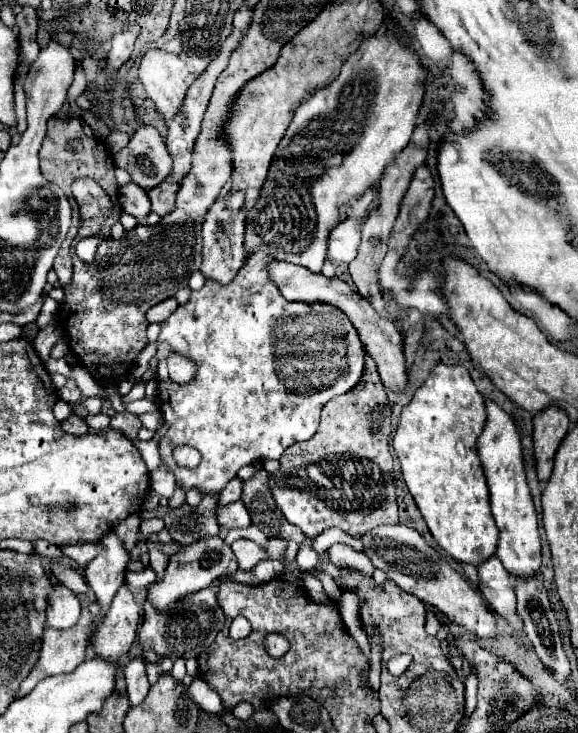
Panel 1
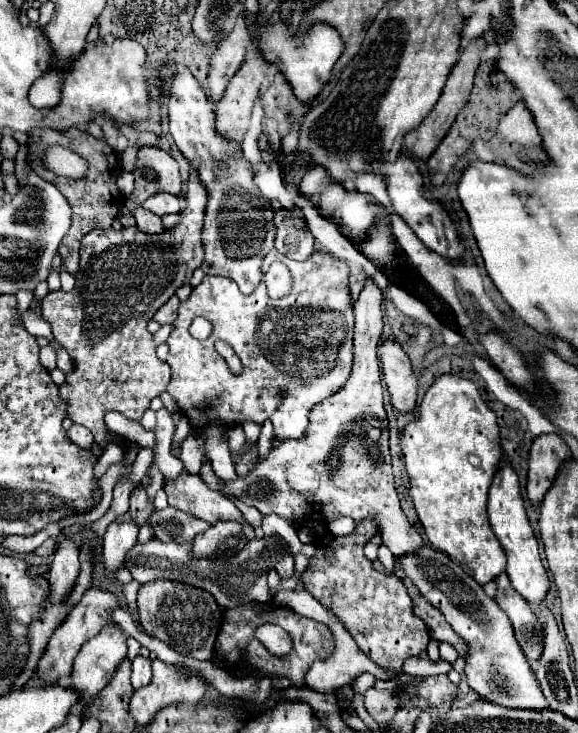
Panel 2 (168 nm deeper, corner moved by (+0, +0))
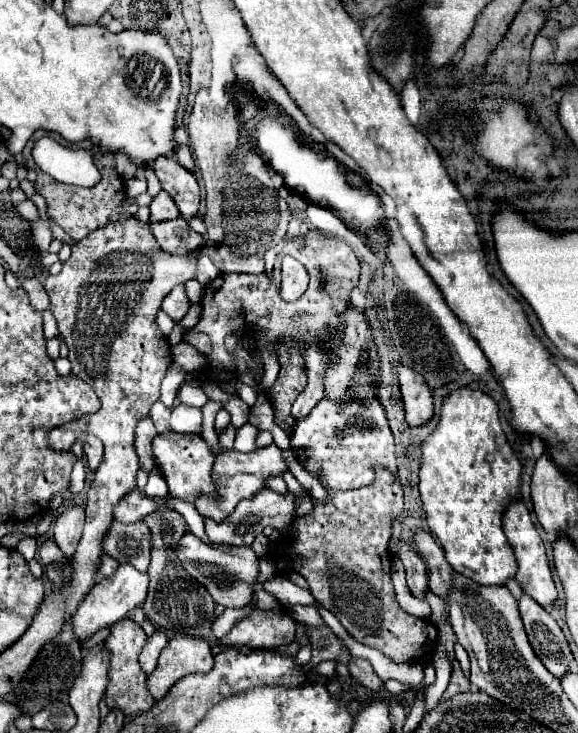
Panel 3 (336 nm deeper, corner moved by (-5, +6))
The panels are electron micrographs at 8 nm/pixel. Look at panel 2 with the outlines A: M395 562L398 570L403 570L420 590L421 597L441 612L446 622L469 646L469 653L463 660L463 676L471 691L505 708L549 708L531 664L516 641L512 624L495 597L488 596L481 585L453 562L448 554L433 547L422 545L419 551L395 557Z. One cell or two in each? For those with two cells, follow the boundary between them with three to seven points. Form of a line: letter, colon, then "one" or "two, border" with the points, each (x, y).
A: one

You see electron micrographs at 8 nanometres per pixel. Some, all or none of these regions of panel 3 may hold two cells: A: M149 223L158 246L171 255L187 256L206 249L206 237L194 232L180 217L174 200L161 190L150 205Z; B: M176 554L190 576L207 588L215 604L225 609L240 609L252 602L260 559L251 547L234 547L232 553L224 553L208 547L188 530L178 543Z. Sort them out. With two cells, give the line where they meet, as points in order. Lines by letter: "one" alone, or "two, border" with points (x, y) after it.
A: two, border (179, 217), (164, 220), (150, 223)
B: one

